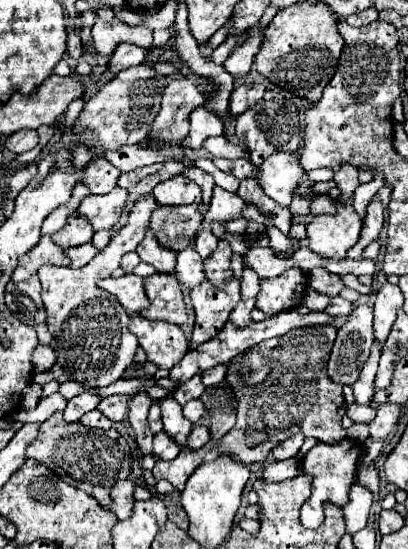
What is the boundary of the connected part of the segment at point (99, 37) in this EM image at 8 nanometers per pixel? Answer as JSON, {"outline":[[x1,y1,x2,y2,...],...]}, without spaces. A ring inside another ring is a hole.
{"outline":[[96,18,92,26,92,42,96,54,108,58,114,48,122,42,134,42,136,46,142,46,146,50,152,48,152,30,138,24,138,26,128,26,120,18,114,18,112,22,104,22]]}

